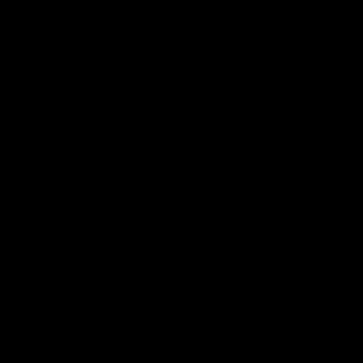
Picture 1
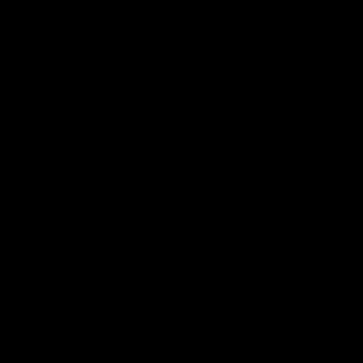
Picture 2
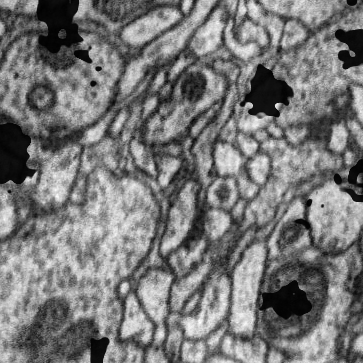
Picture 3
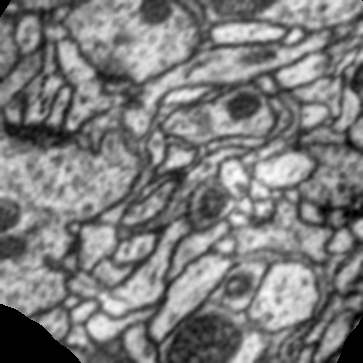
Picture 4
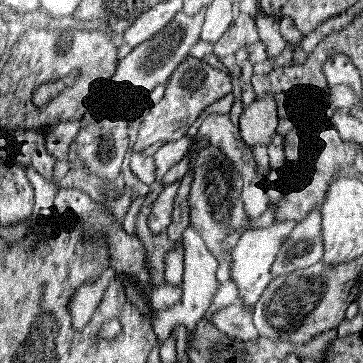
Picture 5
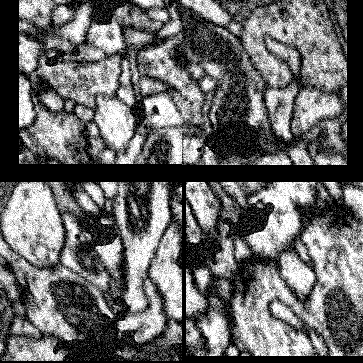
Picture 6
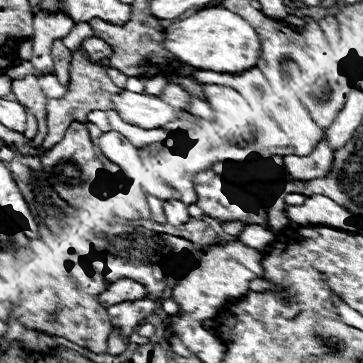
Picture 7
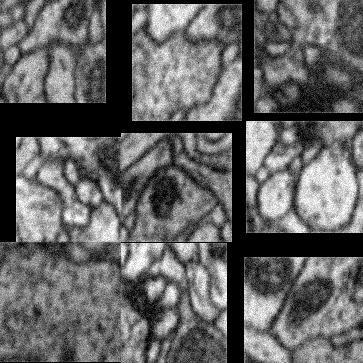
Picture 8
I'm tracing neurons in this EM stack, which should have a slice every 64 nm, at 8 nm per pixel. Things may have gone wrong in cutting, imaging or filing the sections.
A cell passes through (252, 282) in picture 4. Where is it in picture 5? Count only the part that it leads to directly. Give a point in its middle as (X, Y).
(301, 253)

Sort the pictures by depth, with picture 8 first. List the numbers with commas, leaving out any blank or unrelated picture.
8, 7, 6, 5, 4, 3

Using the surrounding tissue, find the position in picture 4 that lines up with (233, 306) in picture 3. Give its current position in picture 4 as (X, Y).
(151, 315)

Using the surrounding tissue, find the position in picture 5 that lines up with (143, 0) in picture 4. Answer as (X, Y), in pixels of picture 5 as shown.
(49, 47)

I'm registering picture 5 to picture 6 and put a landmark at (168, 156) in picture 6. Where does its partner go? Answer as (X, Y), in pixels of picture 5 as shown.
(204, 169)

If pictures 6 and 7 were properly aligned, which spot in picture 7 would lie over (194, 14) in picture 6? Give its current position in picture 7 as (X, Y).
(27, 200)

